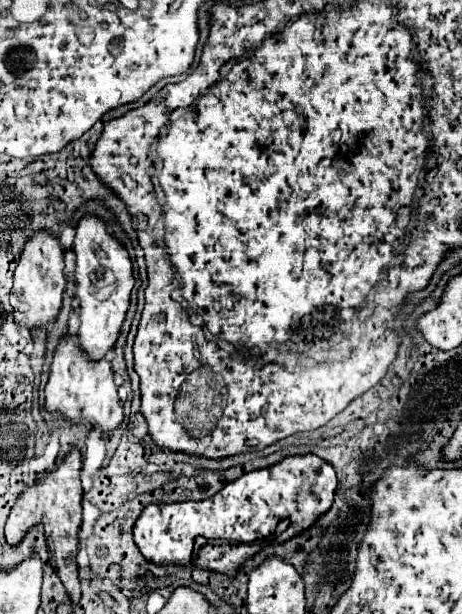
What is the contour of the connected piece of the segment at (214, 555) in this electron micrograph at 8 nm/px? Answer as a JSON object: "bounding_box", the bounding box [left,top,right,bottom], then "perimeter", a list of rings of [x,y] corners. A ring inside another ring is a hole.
{"bounding_box":[134,455,336,577],"perimeter":[[[314,455],[284,457],[280,463],[250,471],[228,483],[210,501],[186,501],[178,505],[148,505],[134,525],[134,543],[146,561],[156,565],[192,565],[236,577],[238,569],[258,553],[234,547],[236,543],[254,543],[270,539],[282,519],[290,519],[284,533],[276,535],[276,543],[284,543],[308,531],[320,515],[332,507],[336,491],[334,469]],[[198,537],[218,543],[196,543]]]}

